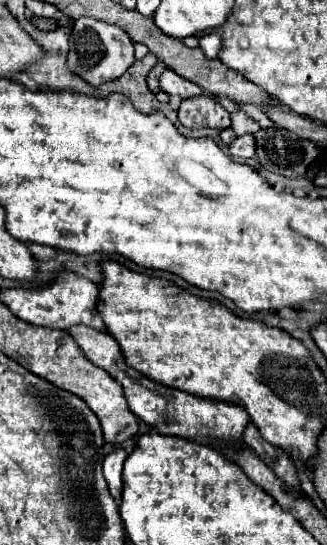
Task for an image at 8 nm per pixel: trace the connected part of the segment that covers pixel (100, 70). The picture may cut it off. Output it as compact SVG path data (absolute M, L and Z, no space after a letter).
M82 16L74 22L74 28L70 34L68 68L76 72L82 80L98 88L100 84L122 76L130 68L132 62L134 62L134 46L132 46L130 36L122 28L118 28L116 24L92 18L92 16Z

